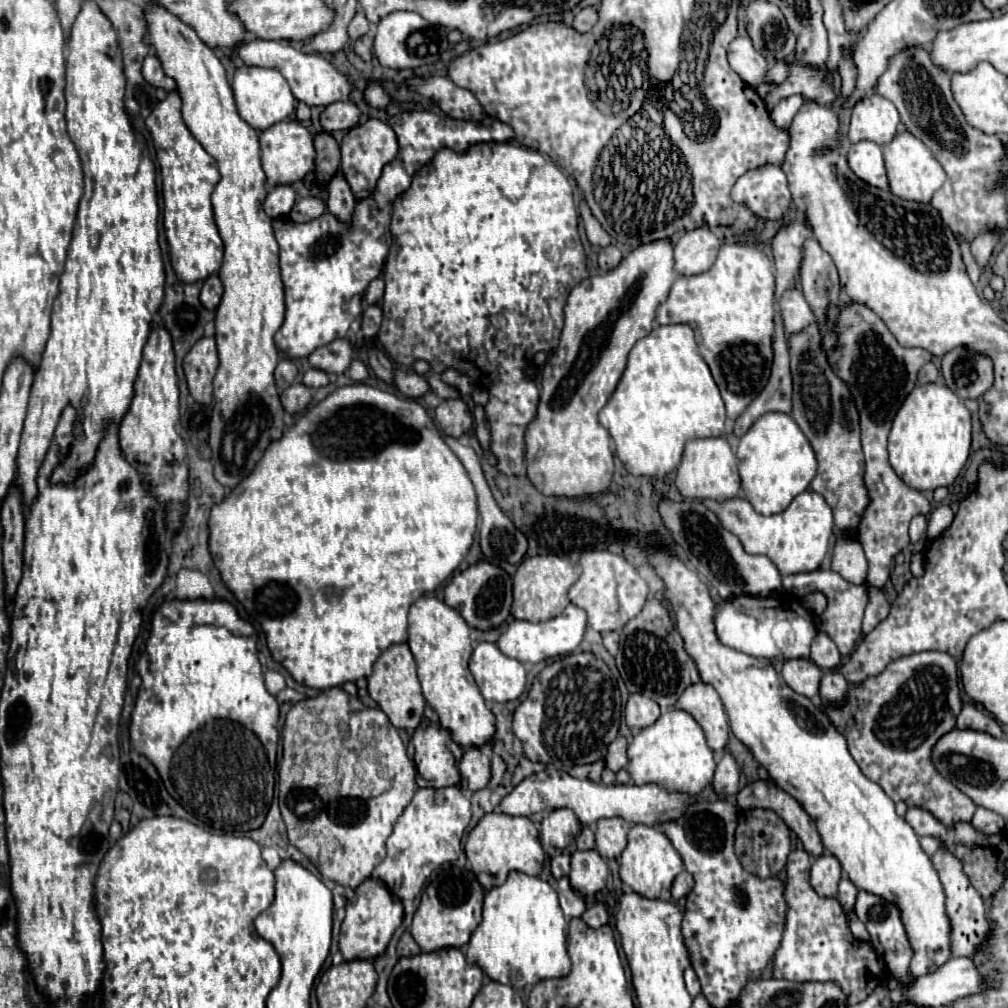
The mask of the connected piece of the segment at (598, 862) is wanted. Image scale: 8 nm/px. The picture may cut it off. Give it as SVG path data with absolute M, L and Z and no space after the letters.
M591 849L591 851L575 851L571 855L571 887L583 895L591 897L597 891L601 891L607 883L609 877L609 867L603 861L603 857Z

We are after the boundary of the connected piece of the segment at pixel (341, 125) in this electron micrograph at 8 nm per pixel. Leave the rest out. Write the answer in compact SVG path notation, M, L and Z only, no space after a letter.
M339 101L329 105L321 115L321 125L325 131L347 131L355 127L361 119L361 109L351 101Z

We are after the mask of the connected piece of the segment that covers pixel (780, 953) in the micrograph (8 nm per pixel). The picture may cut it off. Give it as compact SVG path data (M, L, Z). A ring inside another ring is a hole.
M803 849L793 851L787 861L785 873L785 903L787 919L781 945L773 955L773 977L787 981L833 981L841 987L847 997L845 1005L857 1005L873 993L873 989L887 983L887 967L883 959L879 961L877 951L869 941L859 941L847 925L847 917L837 899L819 897L809 885L809 865L811 855ZM875 977L875 985L869 985L869 979Z

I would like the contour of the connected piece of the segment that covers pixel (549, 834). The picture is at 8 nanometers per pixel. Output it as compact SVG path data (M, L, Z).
M553 809L553 813L549 813L541 823L541 843L565 849L579 835L579 831L581 823L571 809Z

